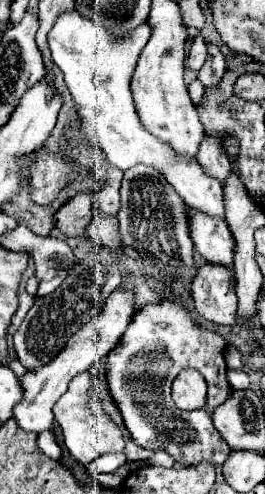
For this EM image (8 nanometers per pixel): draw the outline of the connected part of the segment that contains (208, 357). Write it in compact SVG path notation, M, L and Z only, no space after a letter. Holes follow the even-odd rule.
M161 300L143 306L133 314L131 326L125 330L117 350L111 350L107 356L105 372L109 394L137 446L165 450L185 466L197 466L203 460L221 466L227 460L231 448L221 440L221 434L211 422L213 410L231 396L225 376L225 348L227 338L195 320L183 302ZM185 368L195 368L205 374L209 386L207 406L197 412L179 410L171 398L171 382Z

